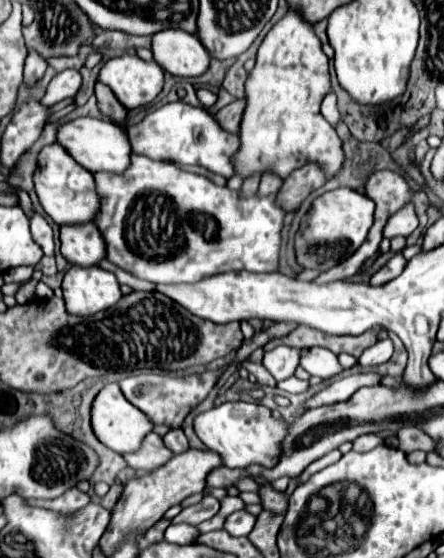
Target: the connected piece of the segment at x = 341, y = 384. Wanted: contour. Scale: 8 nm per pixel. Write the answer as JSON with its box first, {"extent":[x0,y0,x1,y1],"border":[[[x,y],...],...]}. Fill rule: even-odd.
{"extent":[306,373,380,409],"border":[[[356,373],[350,377],[338,379],[334,383],[330,383],[326,389],[322,389],[320,393],[316,393],[306,403],[306,407],[312,409],[312,407],[320,407],[320,405],[332,405],[338,401],[346,401],[356,393],[356,389],[360,389],[362,385],[376,385],[378,379],[380,379],[380,375],[376,375],[376,373]]]}

